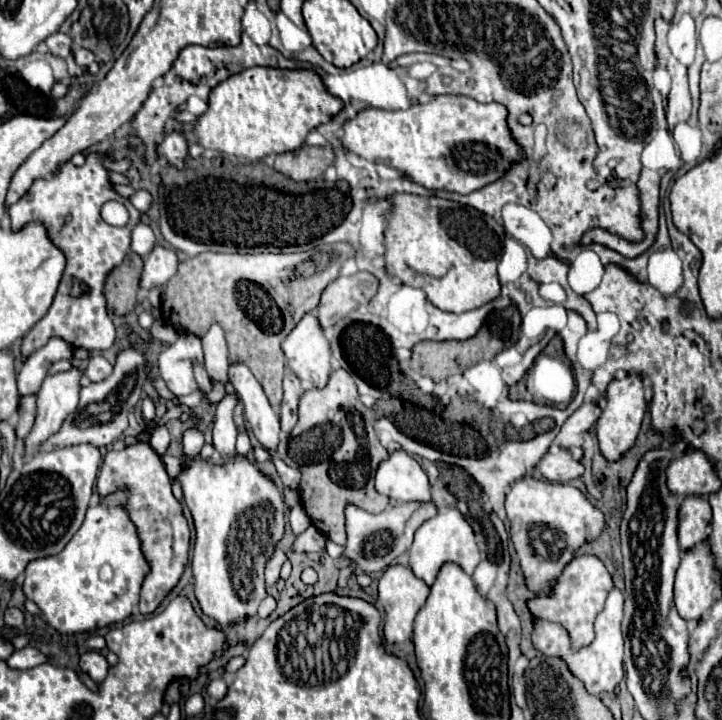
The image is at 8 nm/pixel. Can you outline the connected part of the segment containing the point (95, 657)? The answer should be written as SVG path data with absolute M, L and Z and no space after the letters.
M92 651L92 653L84 653L80 657L80 669L84 673L88 673L92 681L100 683L108 673L108 663L106 663L106 657L102 653Z

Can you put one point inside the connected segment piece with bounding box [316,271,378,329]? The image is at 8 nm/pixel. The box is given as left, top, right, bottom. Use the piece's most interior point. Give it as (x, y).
(344, 294)

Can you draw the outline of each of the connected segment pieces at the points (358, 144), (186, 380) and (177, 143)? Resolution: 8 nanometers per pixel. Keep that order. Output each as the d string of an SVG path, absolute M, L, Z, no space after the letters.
M438 95L430 103L412 105L406 111L368 107L346 121L342 129L340 141L346 151L394 167L426 189L472 193L500 179L504 169L520 159L520 147L508 133L506 109L462 95Z
M182 333L179 339L158 355L160 375L174 395L188 395L198 389L194 381L194 363L204 362L201 340Z
M174 131L168 137L164 137L164 141L156 147L156 153L158 157L164 157L172 167L180 169L180 165L184 165L186 159L186 145L186 139L178 131Z

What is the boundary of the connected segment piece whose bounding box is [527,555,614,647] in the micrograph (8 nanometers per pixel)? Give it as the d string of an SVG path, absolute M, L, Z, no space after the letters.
M594 555L576 557L558 579L558 585L552 589L550 597L534 597L527 601L531 618L546 619L552 623L560 623L568 629L574 647L584 647L594 641L594 619L604 609L604 601L608 591L612 589L612 577L602 565L602 561Z

